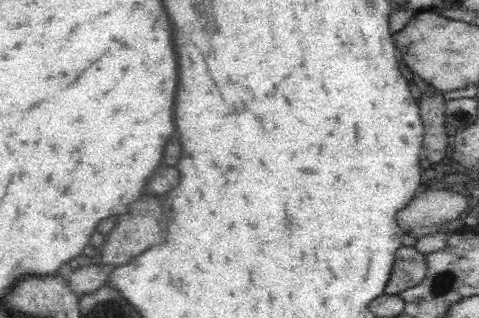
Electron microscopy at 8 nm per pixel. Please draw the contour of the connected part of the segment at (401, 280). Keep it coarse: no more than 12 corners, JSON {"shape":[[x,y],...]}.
{"shape":[[398,248],[384,292],[399,295],[426,277],[426,256]]}

